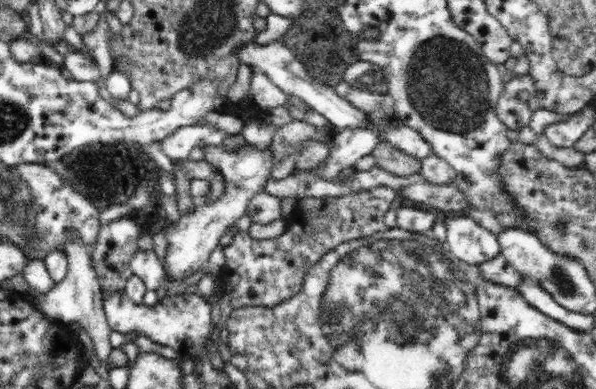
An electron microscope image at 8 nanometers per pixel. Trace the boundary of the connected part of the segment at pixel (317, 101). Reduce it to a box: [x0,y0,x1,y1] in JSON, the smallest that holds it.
[235,39,369,130]

